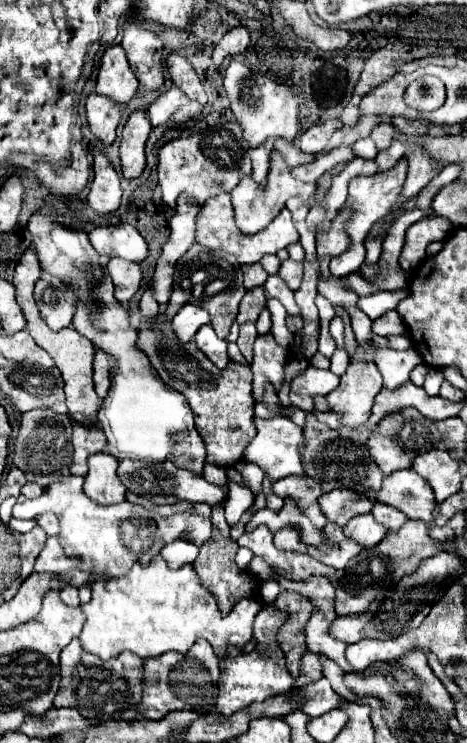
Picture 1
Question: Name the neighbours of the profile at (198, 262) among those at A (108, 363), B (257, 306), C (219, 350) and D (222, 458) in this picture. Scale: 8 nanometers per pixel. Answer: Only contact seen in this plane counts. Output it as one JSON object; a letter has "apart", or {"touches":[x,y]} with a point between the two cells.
{"A":"apart","B":{"touches":[239,304]},"C":{"touches":[217,332]},"D":{"touches":[166,316]}}

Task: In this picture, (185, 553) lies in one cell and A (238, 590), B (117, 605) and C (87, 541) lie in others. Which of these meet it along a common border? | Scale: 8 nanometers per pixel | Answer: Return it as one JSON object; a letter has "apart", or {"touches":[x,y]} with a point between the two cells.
{"A":{"touches":[197,556]},"B":{"touches":[172,567]},"C":{"touches":[168,543]}}

